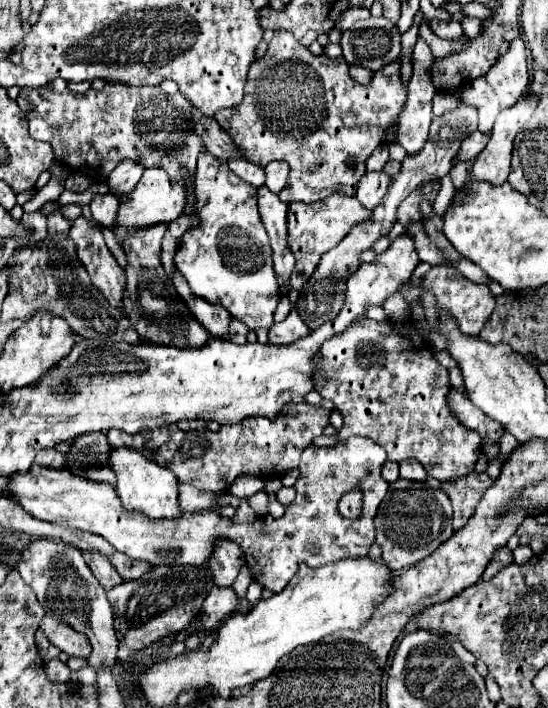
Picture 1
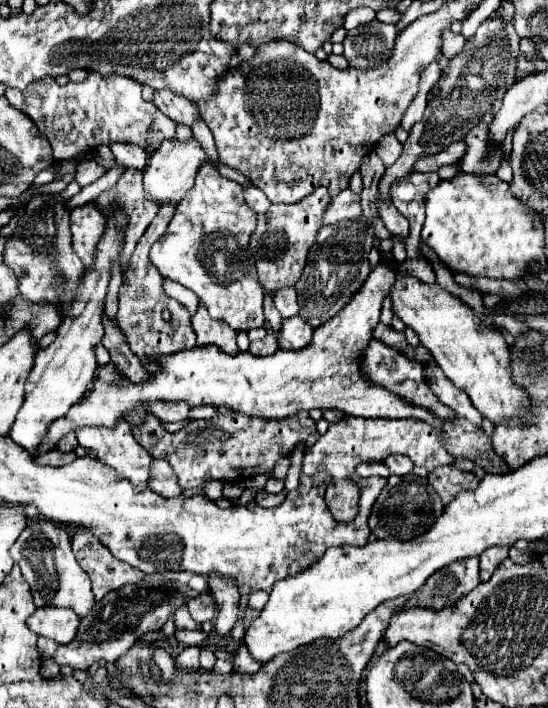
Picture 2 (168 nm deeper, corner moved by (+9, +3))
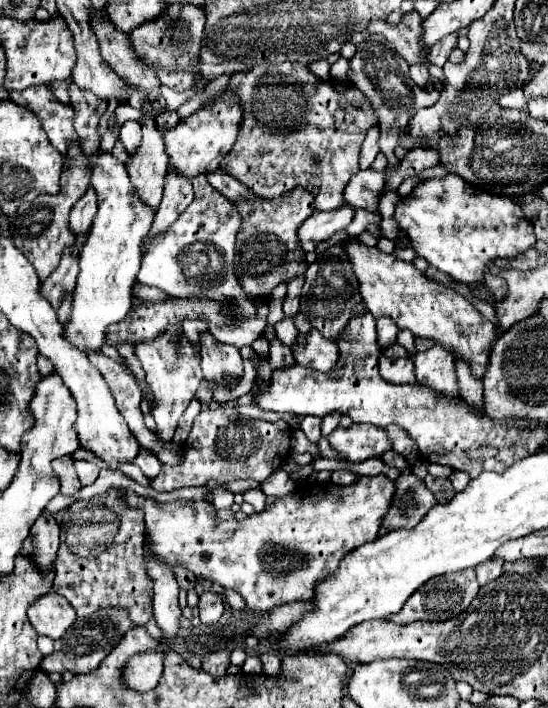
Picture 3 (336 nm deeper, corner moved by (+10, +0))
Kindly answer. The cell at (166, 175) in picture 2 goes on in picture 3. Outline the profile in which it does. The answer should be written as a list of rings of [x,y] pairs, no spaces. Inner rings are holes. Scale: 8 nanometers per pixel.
[[[225,91],[209,107],[201,107],[193,115],[181,119],[175,129],[169,129],[165,133],[169,165],[177,167],[177,171],[181,171],[181,175],[185,175],[187,179],[193,179],[199,173],[219,169],[221,155],[227,153],[237,139],[241,127],[241,115],[243,113],[241,113],[239,97],[231,91]]]

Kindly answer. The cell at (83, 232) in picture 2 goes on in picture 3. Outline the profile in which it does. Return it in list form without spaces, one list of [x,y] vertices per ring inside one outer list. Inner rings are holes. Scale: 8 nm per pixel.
[[[89,187],[87,195],[83,195],[71,211],[71,229],[73,229],[73,233],[79,235],[81,231],[89,231],[95,213],[97,213],[97,193],[95,193],[93,187]]]

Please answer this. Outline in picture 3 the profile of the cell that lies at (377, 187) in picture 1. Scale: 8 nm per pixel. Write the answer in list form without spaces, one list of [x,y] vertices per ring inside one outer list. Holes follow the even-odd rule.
[[[343,205],[337,211],[327,211],[327,213],[315,211],[297,229],[297,235],[299,235],[299,241],[301,241],[301,249],[305,253],[315,251],[317,243],[327,241],[337,231],[345,231],[351,221],[353,221],[353,209],[349,205]]]

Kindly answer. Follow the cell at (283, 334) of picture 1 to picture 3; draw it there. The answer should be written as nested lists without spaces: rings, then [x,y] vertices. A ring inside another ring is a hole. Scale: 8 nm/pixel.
[[[313,329],[313,331],[307,335],[307,345],[305,345],[305,347],[293,345],[293,355],[295,355],[295,361],[297,361],[299,365],[327,373],[327,371],[331,371],[331,369],[337,365],[339,347],[337,347],[335,341],[323,339],[323,337],[317,335],[317,331]]]

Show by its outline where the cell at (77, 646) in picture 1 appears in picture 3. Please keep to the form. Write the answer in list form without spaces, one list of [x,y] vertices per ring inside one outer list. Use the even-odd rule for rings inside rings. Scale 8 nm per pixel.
[[[49,591],[39,597],[37,603],[29,607],[29,621],[39,635],[47,635],[51,639],[59,639],[77,619],[75,611],[69,607],[63,595]]]

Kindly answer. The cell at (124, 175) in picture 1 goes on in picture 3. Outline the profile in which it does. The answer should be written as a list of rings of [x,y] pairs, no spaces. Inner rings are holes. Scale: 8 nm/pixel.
[[[127,121],[121,125],[121,141],[127,149],[127,153],[133,153],[137,149],[137,143],[141,143],[141,127],[137,121]]]

